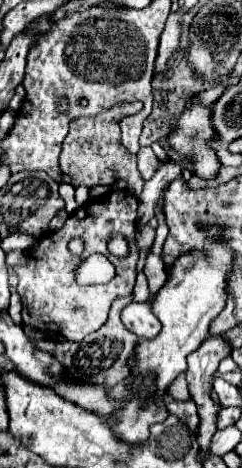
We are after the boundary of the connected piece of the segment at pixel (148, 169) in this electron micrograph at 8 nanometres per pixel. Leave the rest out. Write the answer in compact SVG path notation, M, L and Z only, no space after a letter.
M141 147L137 153L137 167L143 179L151 179L160 162L151 147Z

